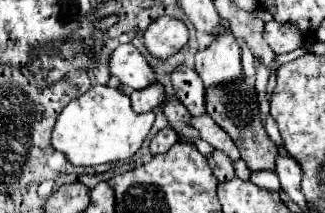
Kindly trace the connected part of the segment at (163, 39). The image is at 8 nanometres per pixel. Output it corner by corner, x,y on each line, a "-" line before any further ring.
162,16
150,24
150,28
144,32
144,46
148,52
160,60
166,60
180,52
188,42
188,30
184,22

